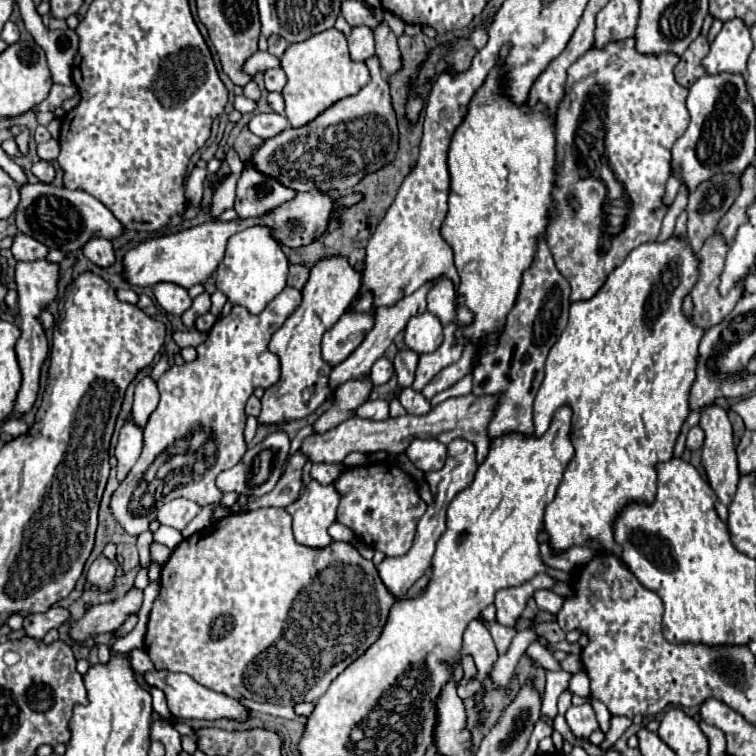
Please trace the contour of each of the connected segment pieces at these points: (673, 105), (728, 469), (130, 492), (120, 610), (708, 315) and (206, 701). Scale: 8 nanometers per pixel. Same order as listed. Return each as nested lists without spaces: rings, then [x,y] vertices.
[[[624,39],[606,49],[592,47],[568,69],[566,97],[556,121],[556,177],[544,237],[556,269],[570,283],[572,303],[594,297],[630,249],[654,241],[660,233],[660,223],[668,211],[662,195],[670,177],[670,149],[682,137],[690,119],[686,109],[688,89],[678,85],[672,73],[678,61],[680,57],[674,53],[642,55],[636,51],[634,39]]]
[[[706,405],[704,411],[700,413],[700,423],[698,423],[706,435],[704,439],[704,447],[702,447],[702,465],[708,473],[708,483],[714,489],[718,501],[716,501],[716,511],[720,515],[722,521],[728,519],[728,505],[736,493],[738,487],[738,461],[736,461],[736,451],[734,451],[734,441],[732,441],[732,425],[728,419],[726,409],[718,407],[718,405]]]
[[[286,287],[258,315],[252,315],[242,307],[232,307],[232,311],[224,319],[214,323],[208,339],[198,345],[198,357],[192,363],[184,363],[180,367],[172,365],[158,379],[160,403],[146,423],[142,455],[110,499],[110,515],[122,525],[128,535],[140,535],[150,527],[152,521],[156,521],[156,513],[146,513],[146,509],[134,509],[134,489],[138,489],[138,481],[142,481],[146,465],[150,465],[150,461],[154,461],[154,457],[158,457],[162,449],[178,441],[178,437],[186,437],[186,433],[190,433],[194,425],[202,425],[202,429],[210,429],[210,433],[218,437],[218,461],[214,461],[214,469],[210,469],[210,473],[206,473],[206,477],[202,477],[198,485],[190,485],[190,499],[200,507],[216,505],[210,515],[212,523],[228,515],[230,509],[220,507],[224,493],[216,487],[216,477],[218,473],[234,467],[246,453],[246,399],[254,393],[256,387],[268,389],[280,379],[280,361],[278,355],[268,351],[268,341],[286,323],[286,319],[290,317],[290,313],[294,313],[300,301],[302,293],[298,289]]]
[[[132,587],[124,597],[112,603],[94,605],[80,621],[72,625],[72,639],[84,641],[86,637],[96,637],[98,633],[116,631],[130,615],[136,615],[142,607],[142,589]]]
[[[712,235],[712,237],[706,239],[706,245],[702,245],[702,249],[696,253],[696,257],[698,257],[698,281],[696,281],[694,289],[690,291],[692,301],[694,301],[690,323],[698,325],[700,329],[710,329],[710,327],[718,325],[718,321],[724,321],[726,315],[734,309],[736,301],[742,297],[742,291],[744,291],[744,285],[736,285],[726,297],[718,295],[718,281],[720,281],[726,249],[728,249],[728,245],[722,241],[722,237],[720,235]]]
[[[152,671],[144,675],[148,685],[154,685],[166,693],[168,707],[174,717],[180,719],[206,719],[206,721],[216,721],[216,719],[234,719],[244,723],[250,717],[250,709],[244,707],[238,699],[226,697],[222,693],[216,693],[212,689],[206,689],[204,685],[198,685],[190,675],[186,673],[168,673],[168,671]]]

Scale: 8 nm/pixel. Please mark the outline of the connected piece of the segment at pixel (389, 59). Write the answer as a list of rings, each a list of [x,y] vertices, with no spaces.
[[[382,23],[374,31],[374,37],[376,37],[376,57],[380,61],[382,71],[388,77],[398,73],[400,67],[402,67],[402,55],[400,55],[400,49],[398,49],[396,35],[390,31],[390,27],[386,23]]]

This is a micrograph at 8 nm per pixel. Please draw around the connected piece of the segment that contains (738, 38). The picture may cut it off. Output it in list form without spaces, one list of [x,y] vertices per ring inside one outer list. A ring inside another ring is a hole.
[[[732,19],[726,21],[722,31],[716,35],[714,43],[710,45],[710,53],[704,57],[702,67],[708,75],[720,73],[744,73],[746,59],[752,53],[752,39],[750,29],[740,21]]]

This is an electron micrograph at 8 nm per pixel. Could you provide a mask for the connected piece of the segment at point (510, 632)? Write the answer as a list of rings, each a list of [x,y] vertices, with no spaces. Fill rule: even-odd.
[[[484,621],[484,623],[486,623],[486,627],[492,635],[498,653],[504,654],[508,650],[512,639],[516,635],[516,629],[504,627],[496,621]]]

